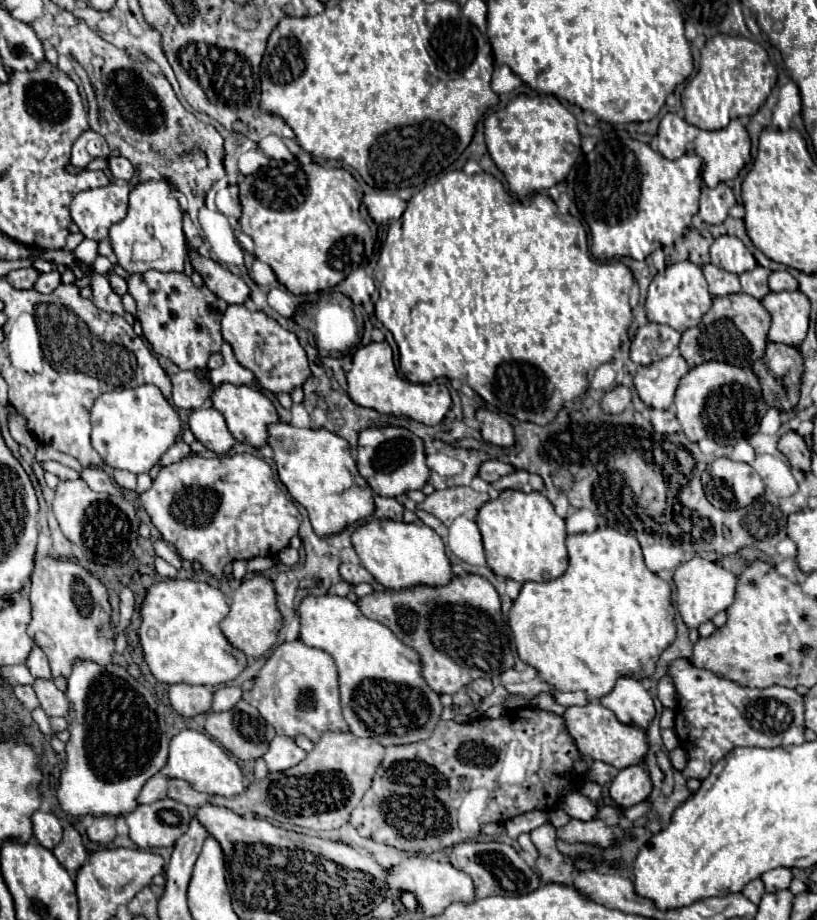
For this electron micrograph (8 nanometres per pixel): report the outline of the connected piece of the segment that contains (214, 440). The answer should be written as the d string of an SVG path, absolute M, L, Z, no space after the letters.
M215 408L193 410L189 418L189 428L195 438L215 454L227 454L235 446L235 438L229 432L223 414Z

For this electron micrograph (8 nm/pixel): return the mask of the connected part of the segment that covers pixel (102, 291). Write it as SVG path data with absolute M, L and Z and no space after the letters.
M91 268L89 274L87 274L87 278L89 278L91 290L93 290L93 298L91 298L93 304L95 304L97 308L105 310L105 312L123 316L125 310L123 310L123 306L121 306L121 296L117 296L117 294L111 290L107 276L101 276L101 274L97 274L97 272Z

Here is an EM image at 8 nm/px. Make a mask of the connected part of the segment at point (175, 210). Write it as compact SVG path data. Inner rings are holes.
M147 180L147 182L139 182L131 194L129 194L129 210L127 216L113 224L109 230L109 240L111 246L117 254L117 262L129 272L139 272L139 270L147 270L147 268L157 268L161 272L181 272L183 270L183 262L185 262L185 252L187 252L187 240L183 234L183 210L181 204L175 196L171 196L171 184L167 180ZM149 238L155 238L163 252L157 260L153 262L133 262L131 260L131 246L135 242L147 242Z

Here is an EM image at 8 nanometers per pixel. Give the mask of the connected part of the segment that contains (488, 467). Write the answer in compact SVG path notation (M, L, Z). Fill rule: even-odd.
M487 460L481 464L479 468L479 478L483 478L485 482L495 482L499 480L501 476L507 476L511 474L515 468L505 464L505 462L499 462L499 460Z

